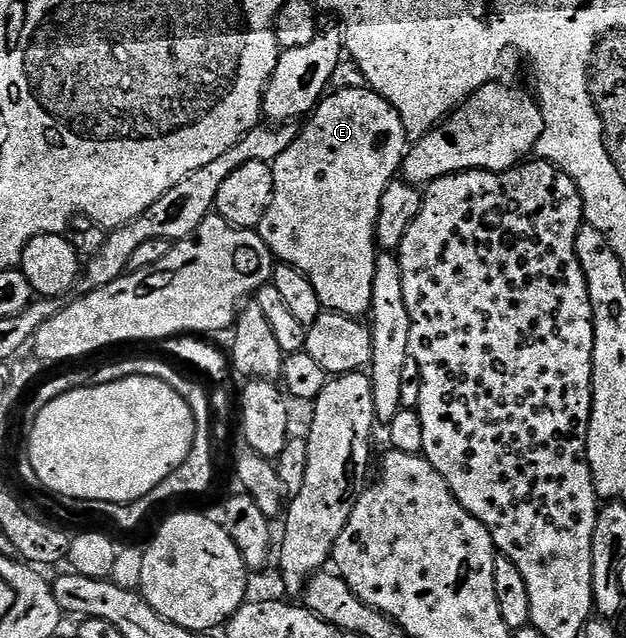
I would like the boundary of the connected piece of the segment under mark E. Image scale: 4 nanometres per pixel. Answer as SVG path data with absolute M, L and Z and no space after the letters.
M365 86L324 95L302 124L293 145L275 159L275 192L257 230L279 263L295 267L313 281L313 289L317 289L324 309L352 317L363 317L370 312L377 258L375 226L381 197L391 180L400 174L408 150L405 125L393 105Z

